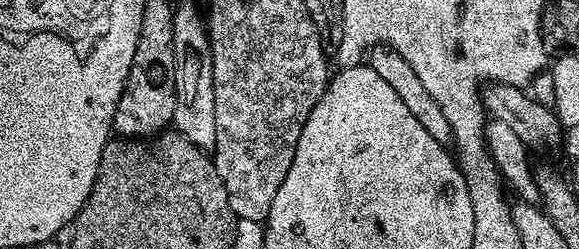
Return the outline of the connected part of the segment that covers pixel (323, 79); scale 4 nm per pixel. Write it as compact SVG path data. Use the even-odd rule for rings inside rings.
M210 29L209 32L217 35L217 41L211 41L213 95L217 107L217 143L213 160L217 175L221 175L221 183L225 183L225 195L229 195L229 207L233 207L236 218L263 223L269 215L269 207L273 207L277 190L281 188L281 183L285 183L285 175L289 175L289 167L293 167L293 155L297 151L297 139L301 139L305 119L309 119L309 111L317 107L321 95L327 89L328 54L319 37L313 39L309 33L305 33L305 43L295 45L293 49L293 61L273 59L269 63L269 59L245 59L235 53L235 49L223 49L223 37L219 37L217 29Z

